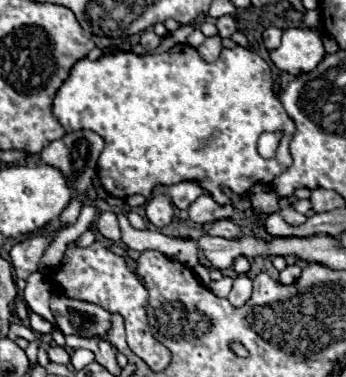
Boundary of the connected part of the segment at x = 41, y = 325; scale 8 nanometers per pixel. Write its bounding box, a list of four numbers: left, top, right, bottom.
[28,313,52,333]

